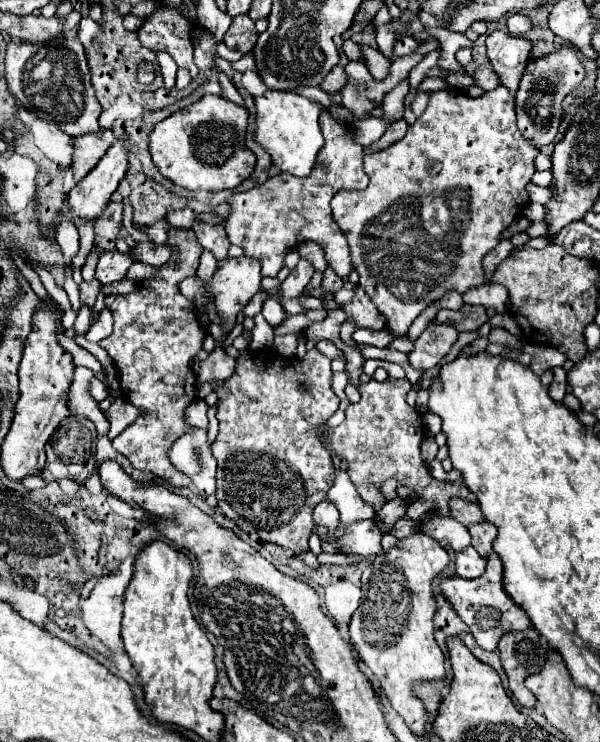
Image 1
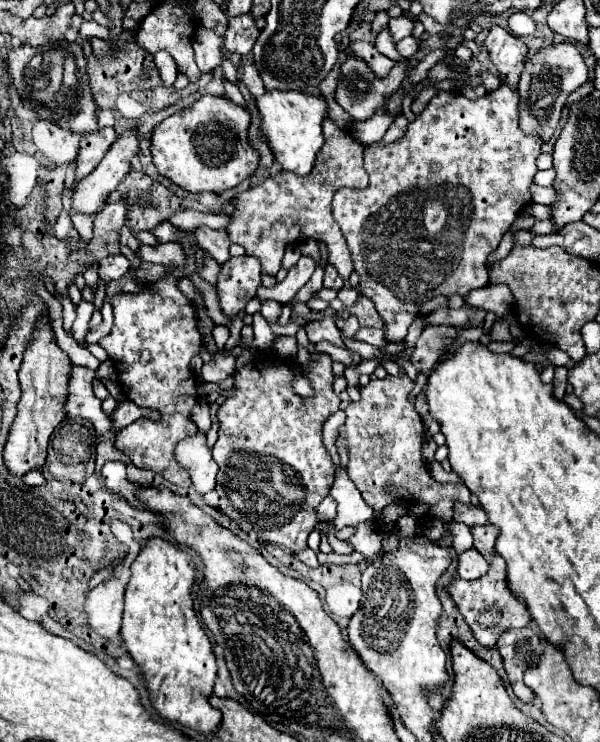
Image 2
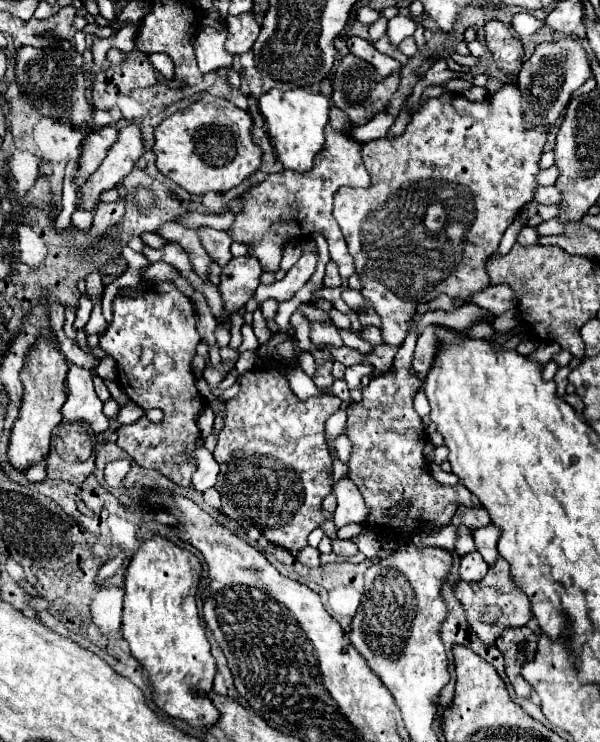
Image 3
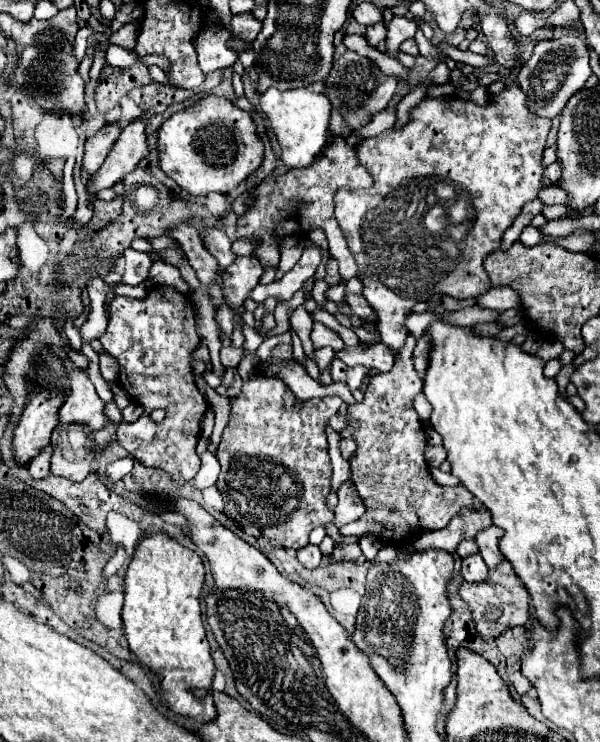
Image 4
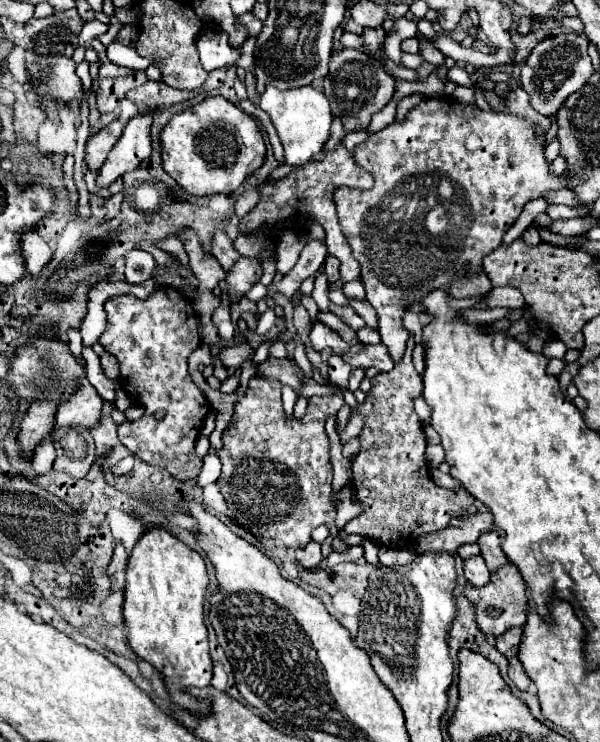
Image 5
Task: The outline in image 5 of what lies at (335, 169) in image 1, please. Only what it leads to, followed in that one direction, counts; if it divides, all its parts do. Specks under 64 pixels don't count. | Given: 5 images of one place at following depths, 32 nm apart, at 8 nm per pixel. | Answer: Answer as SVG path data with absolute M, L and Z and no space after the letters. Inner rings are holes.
M338 144L332 152L328 152L324 156L324 160L320 162L310 162L306 166L294 168L288 176L276 180L276 182L264 182L260 186L260 200L254 206L254 210L250 210L244 218L240 218L240 226L238 232L240 234L256 234L258 230L264 230L266 240L270 244L270 250L262 252L262 258L274 258L276 260L276 252L274 252L274 240L278 234L282 234L282 230L286 228L296 228L298 222L296 218L284 218L282 210L296 210L296 214L300 214L300 222L308 224L308 222L316 222L326 230L326 246L328 246L328 254L336 256L340 260L340 276L342 282L350 282L360 278L360 266L352 256L352 250L340 230L338 224L338 216L336 216L336 208L334 208L334 192L340 186L348 186L348 188L370 188L374 184L372 174L368 174L364 168L360 168L354 160L352 160L352 152L346 150L344 144Z

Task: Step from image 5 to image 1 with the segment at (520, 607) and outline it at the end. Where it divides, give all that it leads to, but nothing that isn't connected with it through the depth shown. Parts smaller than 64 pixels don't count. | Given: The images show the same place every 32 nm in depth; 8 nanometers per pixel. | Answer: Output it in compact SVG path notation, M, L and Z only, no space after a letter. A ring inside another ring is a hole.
M494 552L486 556L486 572L482 576L464 580L454 574L440 584L440 592L450 602L452 610L466 622L478 646L488 652L496 650L502 634L530 628L530 618L526 616L526 612L522 612L522 608L516 606L502 588L502 562L496 558Z

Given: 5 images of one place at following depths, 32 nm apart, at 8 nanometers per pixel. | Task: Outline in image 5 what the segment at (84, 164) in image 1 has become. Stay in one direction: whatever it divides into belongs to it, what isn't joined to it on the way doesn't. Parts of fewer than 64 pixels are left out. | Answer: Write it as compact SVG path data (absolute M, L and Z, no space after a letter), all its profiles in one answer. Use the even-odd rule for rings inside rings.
M114 120L108 126L104 126L100 132L96 132L94 136L88 138L86 156L84 156L84 162L86 162L88 170L96 172L100 168L100 164L106 160L108 152L112 150L116 140L120 138L122 130L124 130L124 124L120 120Z

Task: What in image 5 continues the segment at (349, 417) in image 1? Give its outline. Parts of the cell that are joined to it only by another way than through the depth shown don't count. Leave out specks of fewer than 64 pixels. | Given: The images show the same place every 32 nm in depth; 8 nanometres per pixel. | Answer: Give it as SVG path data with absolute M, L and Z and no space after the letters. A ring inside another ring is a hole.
M410 336L406 342L404 360L400 360L400 364L396 364L390 372L376 374L370 380L372 388L366 394L366 400L352 410L364 418L364 426L358 434L360 452L352 458L352 486L354 486L358 500L362 502L364 512L358 518L354 518L352 522L348 522L342 530L346 534L358 534L364 538L368 536L368 538L372 538L384 546L392 546L392 548L394 546L408 548L408 544L416 542L420 536L436 532L436 530L444 530L450 524L450 520L454 516L458 516L460 512L464 512L464 510L474 512L476 510L474 506L470 506L468 498L472 498L472 496L466 490L450 492L446 488L436 486L430 476L430 468L424 458L426 436L424 436L422 422L420 422L418 414L414 412L414 398L422 394L422 376L412 366L414 344L416 344L414 338Z

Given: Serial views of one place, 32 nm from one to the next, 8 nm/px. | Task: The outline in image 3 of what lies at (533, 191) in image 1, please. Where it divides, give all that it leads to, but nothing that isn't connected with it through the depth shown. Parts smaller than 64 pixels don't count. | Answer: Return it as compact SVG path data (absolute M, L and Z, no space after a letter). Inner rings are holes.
M536 186L536 202L538 204L548 204L548 200L558 200L558 188L556 186Z

